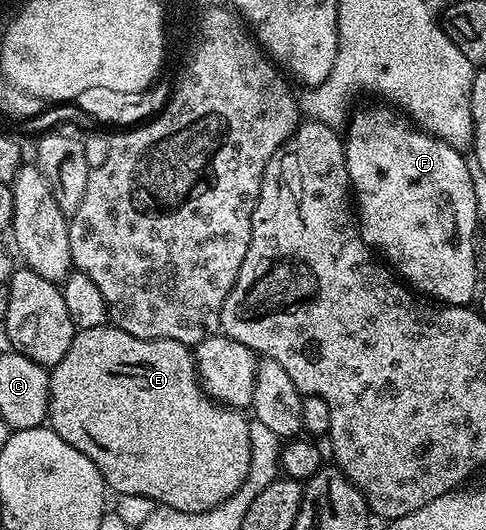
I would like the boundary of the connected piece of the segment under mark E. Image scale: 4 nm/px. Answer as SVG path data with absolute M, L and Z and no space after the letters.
M111 325L79 329L70 349L66 349L66 357L51 368L48 380L47 422L52 431L66 445L74 445L78 453L86 453L98 465L107 490L116 491L117 496L137 494L183 513L202 513L234 494L247 479L249 416L243 410L217 403L204 390L189 344L173 339L139 339Z

